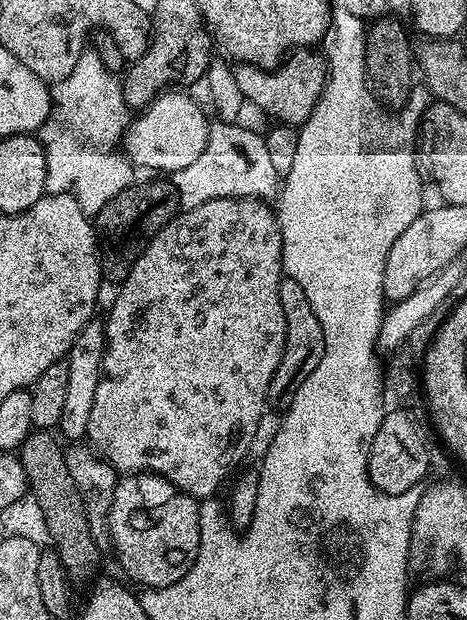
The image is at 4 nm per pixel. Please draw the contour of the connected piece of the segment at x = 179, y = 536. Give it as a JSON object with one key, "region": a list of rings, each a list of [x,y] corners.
{"region":[[[157,473],[122,476],[109,512],[109,539],[122,571],[130,577],[128,580],[138,581],[145,589],[179,583],[199,555],[200,510],[198,498],[190,497]]]}

